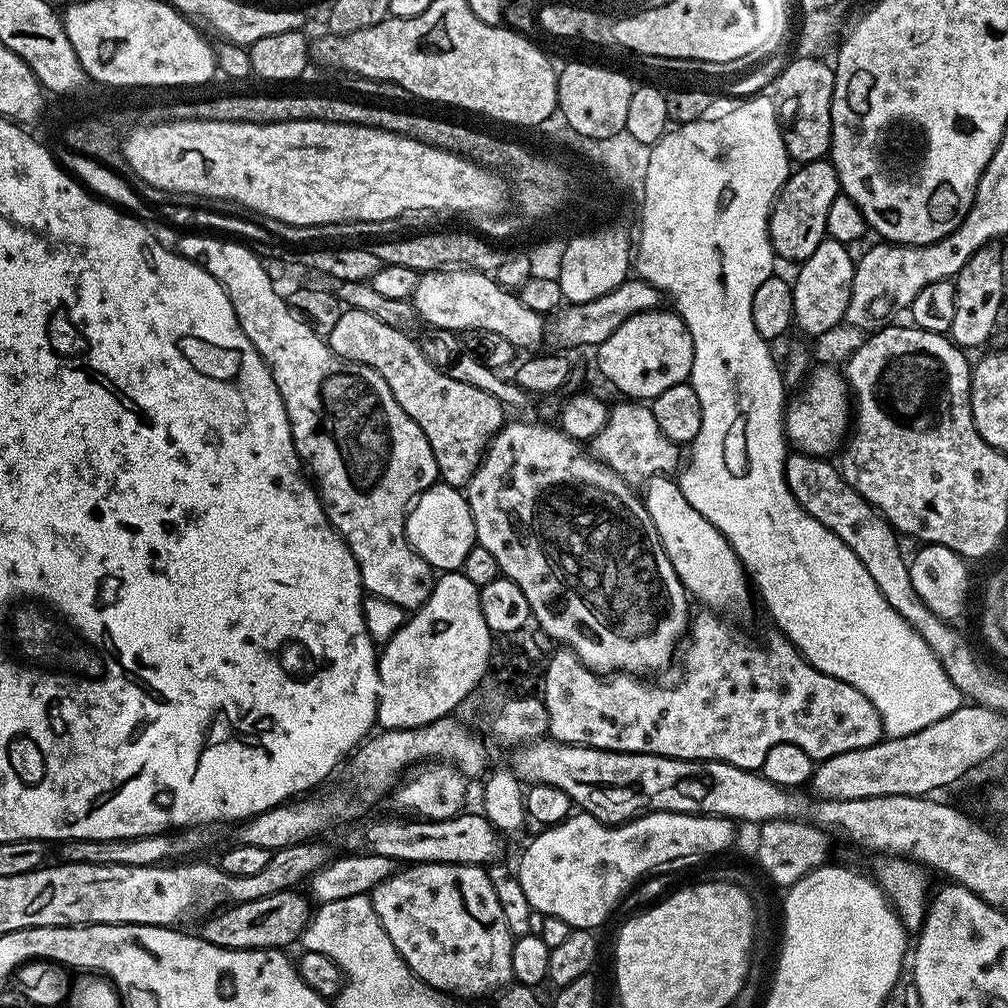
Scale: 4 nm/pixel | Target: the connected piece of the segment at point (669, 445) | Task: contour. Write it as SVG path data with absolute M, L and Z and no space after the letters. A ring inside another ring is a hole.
M613 403L609 407L606 426L602 426L599 434L590 441L591 455L633 486L643 485L652 476L675 473L682 464L681 445L670 442L670 438L658 430L658 422L654 422L654 414L647 403L620 403L624 404Z

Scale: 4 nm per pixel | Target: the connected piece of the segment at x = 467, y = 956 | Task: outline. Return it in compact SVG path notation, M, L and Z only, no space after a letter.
M410 864L386 878L386 882L379 884L370 895L382 930L390 934L390 942L394 942L406 966L410 966L422 982L460 998L491 997L513 983L514 937L506 926L506 914L502 914L498 894L494 894L494 886L483 867L475 864Z

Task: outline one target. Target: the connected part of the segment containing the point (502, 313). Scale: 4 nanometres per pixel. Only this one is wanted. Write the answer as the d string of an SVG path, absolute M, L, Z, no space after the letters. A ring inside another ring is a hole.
M443 268L437 272L425 272L417 279L416 290L410 299L416 306L417 317L433 328L445 328L457 334L465 332L468 328L494 330L494 334L509 340L517 350L539 349L536 347L546 340L546 320L541 313L530 310L530 306L526 306L515 291L504 288L489 273L475 272L473 268Z

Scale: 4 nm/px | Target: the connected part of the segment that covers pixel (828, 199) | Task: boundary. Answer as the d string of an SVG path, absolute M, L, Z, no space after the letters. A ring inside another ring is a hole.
M831 159L815 160L809 164L801 164L789 175L772 214L768 219L768 233L772 243L772 251L784 260L803 262L818 250L818 246L828 235L826 218L830 215L830 206L834 198L841 195L838 170Z

